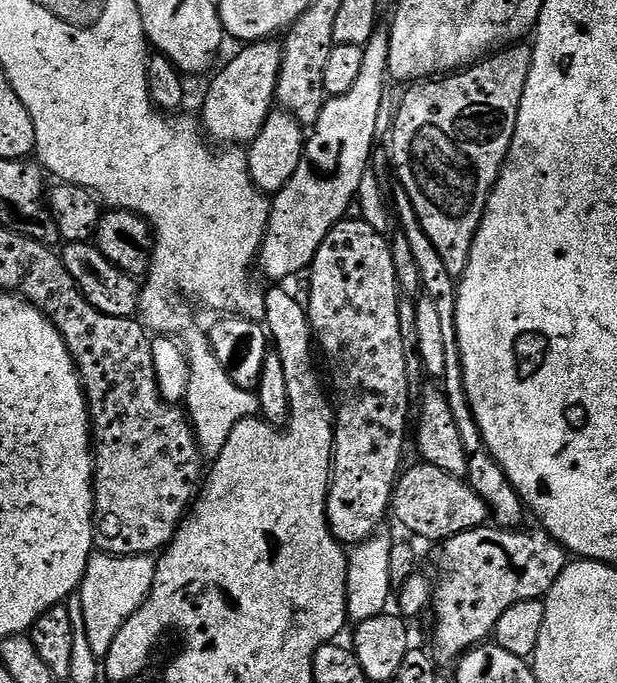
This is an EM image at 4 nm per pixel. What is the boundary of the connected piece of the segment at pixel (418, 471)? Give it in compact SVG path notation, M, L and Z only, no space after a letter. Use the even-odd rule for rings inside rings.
M416 462L413 468L405 467L401 471L396 489L392 492L391 515L408 532L421 536L424 540L443 542L451 536L468 532L472 528L485 527L489 519L488 507L467 479L446 474L438 466Z

